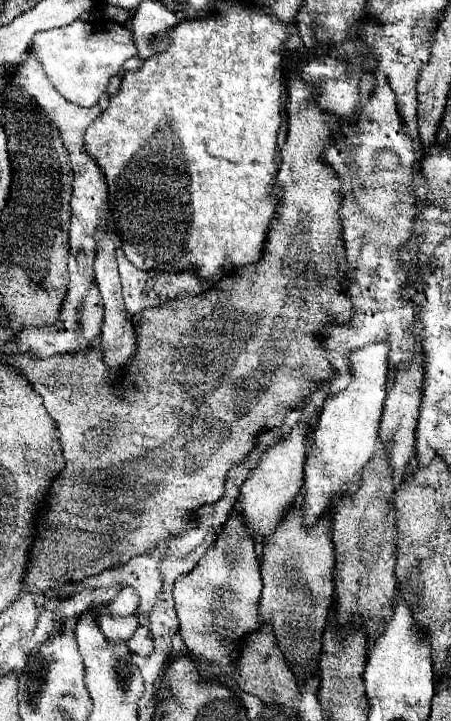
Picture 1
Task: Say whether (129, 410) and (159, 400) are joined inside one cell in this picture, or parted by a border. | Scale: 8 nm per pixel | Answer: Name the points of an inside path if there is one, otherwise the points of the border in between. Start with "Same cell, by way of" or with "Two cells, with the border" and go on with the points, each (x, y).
Same cell, by way of (144, 406)

